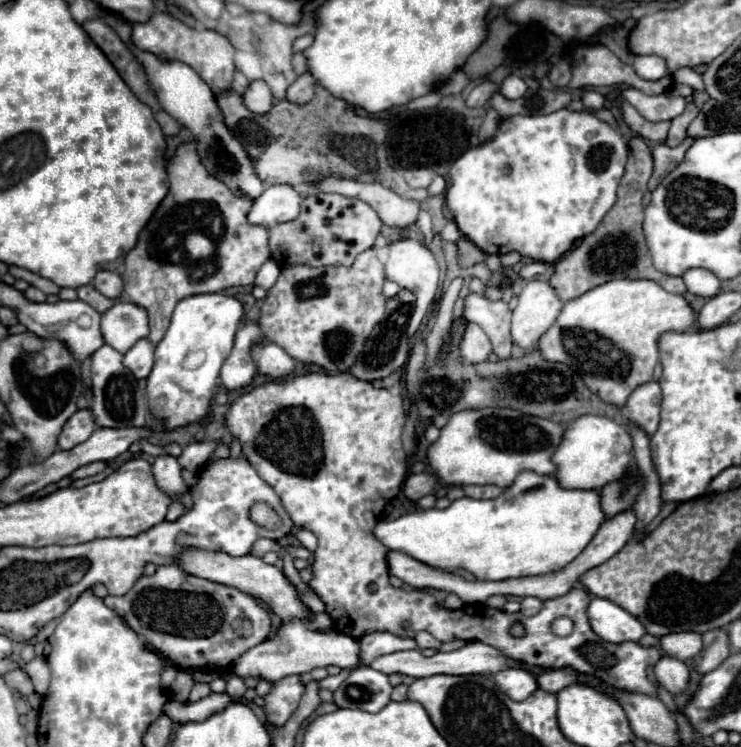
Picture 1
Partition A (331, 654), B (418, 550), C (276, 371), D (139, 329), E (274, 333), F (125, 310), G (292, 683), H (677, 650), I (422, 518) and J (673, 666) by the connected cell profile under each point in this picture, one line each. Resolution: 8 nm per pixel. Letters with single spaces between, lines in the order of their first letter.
A
B I
C
D F
E
G
H
J

